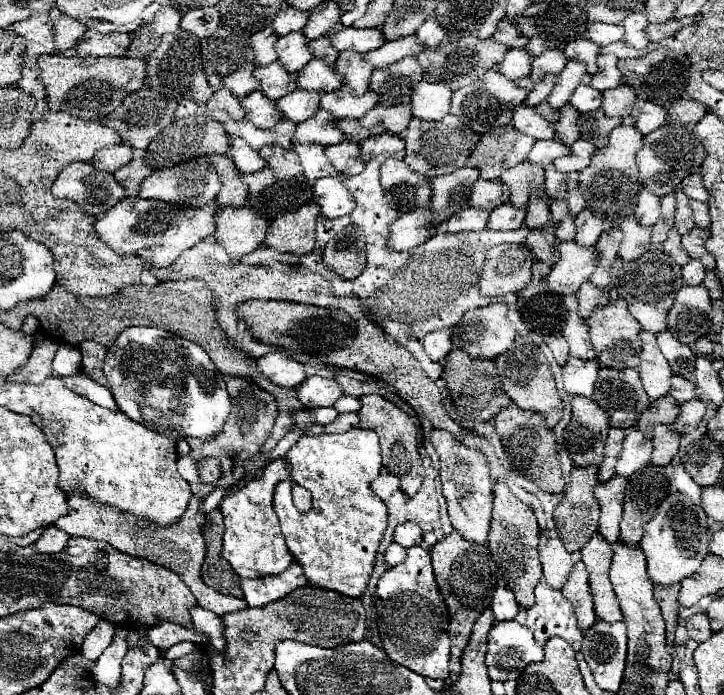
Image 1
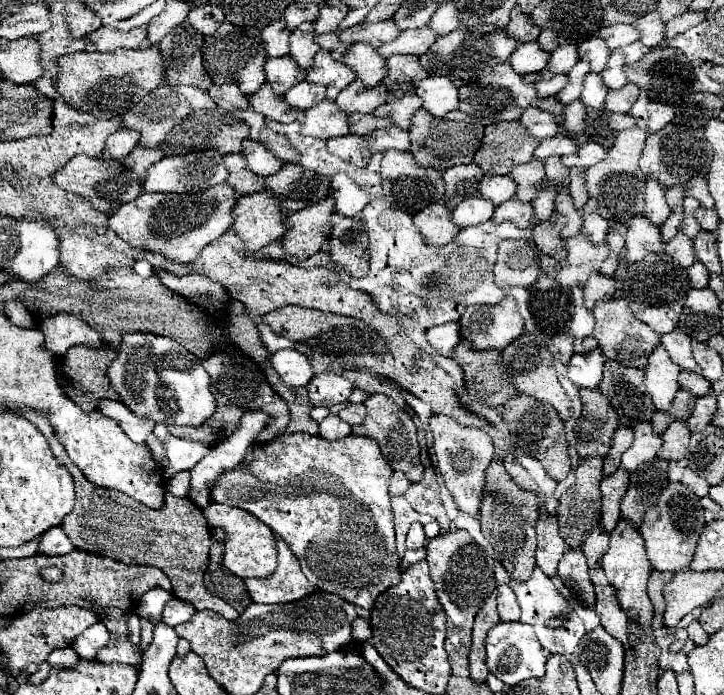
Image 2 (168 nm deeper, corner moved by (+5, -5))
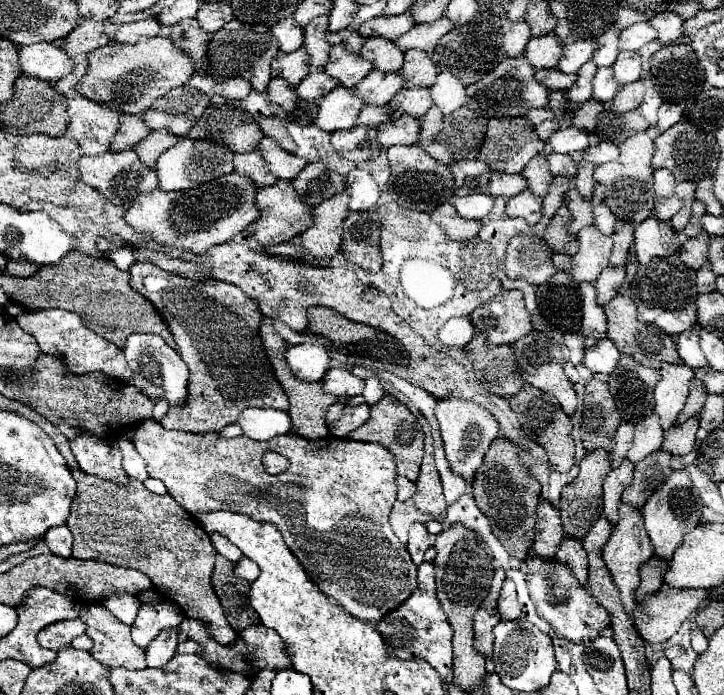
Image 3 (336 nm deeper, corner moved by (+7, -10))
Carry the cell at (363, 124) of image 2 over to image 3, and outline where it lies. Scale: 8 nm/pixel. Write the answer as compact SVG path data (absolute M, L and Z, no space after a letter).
M365 105L359 113L359 119L357 119L357 125L367 125L367 127L379 127L381 123L385 123L391 119L393 111L389 105L385 107L371 107L371 105Z

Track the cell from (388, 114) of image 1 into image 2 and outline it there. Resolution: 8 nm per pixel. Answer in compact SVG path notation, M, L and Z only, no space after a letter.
M413 94L413 96L403 96L399 100L393 100L393 102L385 102L377 110L373 110L373 114L381 118L389 118L395 126L399 126L401 130L407 130L411 116L419 108L421 108L421 100Z

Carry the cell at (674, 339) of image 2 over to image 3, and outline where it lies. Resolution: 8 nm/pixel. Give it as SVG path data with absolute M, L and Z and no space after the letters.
M689 329L683 331L677 339L679 345L679 355L683 359L685 365L689 367L707 367L707 359L699 347L699 331L697 329Z

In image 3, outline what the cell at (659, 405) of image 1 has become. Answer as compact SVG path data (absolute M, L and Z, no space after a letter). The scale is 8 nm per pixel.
M693 377L693 379L691 379L691 393L689 393L689 397L687 397L685 409L681 411L677 423L685 423L689 417L695 417L695 415L701 411L701 407L705 405L705 397L707 397L705 387L701 385L701 381L699 381L697 377Z

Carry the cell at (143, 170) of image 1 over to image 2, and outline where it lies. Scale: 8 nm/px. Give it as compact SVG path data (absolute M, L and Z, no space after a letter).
M135 146L131 150L131 154L123 160L123 166L129 168L137 182L143 184L145 180L145 174L147 174L147 168L153 166L155 162L159 162L163 158L163 150L161 148L143 148L143 146Z

